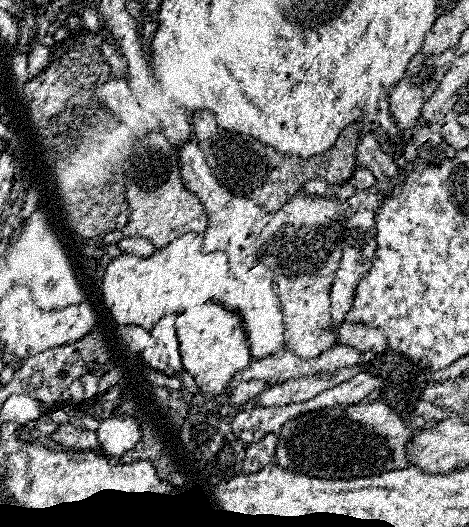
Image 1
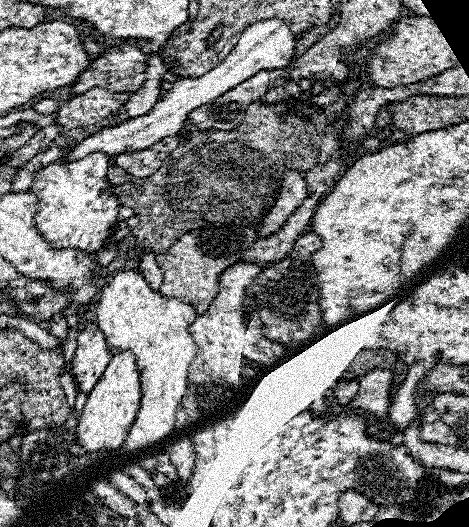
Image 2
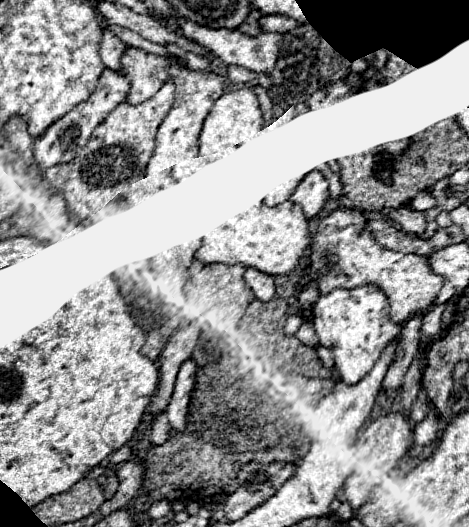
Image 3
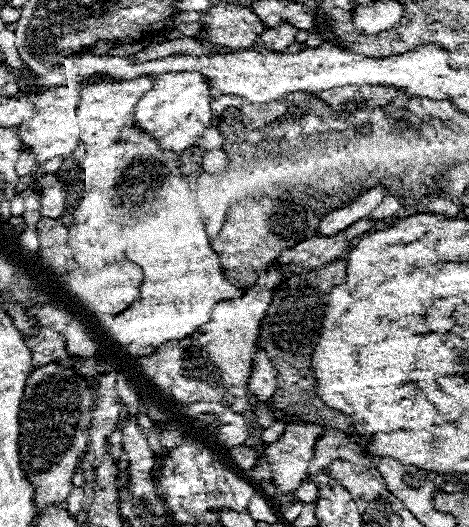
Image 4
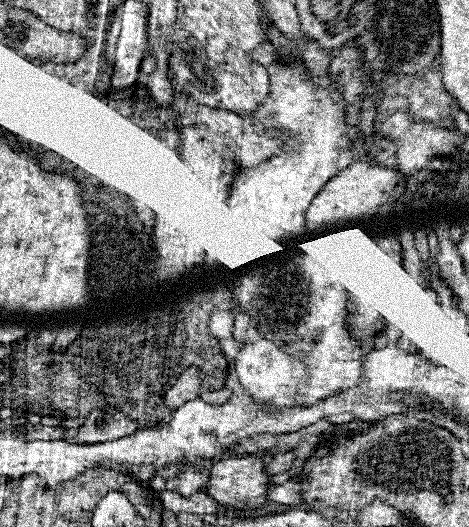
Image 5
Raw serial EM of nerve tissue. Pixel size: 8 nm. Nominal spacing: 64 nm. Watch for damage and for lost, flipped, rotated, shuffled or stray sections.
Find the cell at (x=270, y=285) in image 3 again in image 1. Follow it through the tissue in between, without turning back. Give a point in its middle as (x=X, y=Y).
(x=144, y=247)

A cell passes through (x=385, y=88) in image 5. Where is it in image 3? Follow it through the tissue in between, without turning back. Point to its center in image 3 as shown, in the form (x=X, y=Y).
(x=250, y=27)

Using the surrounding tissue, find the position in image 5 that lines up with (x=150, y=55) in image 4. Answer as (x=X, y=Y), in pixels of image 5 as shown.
(x=312, y=428)

